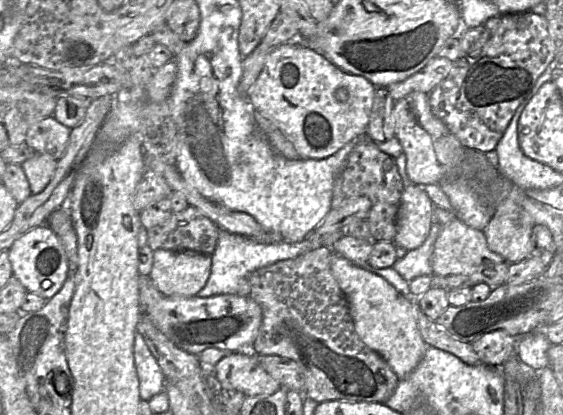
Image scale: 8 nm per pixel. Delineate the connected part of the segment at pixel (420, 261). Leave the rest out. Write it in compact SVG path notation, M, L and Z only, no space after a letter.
M432 223L429 235L424 243L420 247L408 251L405 256L397 259L394 263L392 268L406 281L409 282L423 275L434 276L431 258L441 229L441 225Z

